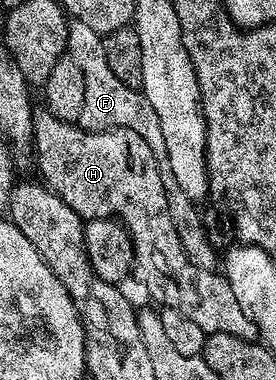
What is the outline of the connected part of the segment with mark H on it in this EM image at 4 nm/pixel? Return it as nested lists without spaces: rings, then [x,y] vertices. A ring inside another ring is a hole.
[[[41,110],[33,117],[32,151],[37,151],[37,166],[41,170],[40,179],[48,187],[79,214],[82,220],[95,218],[116,218],[125,225],[133,243],[133,270],[145,292],[161,308],[179,310],[179,314],[187,314],[191,322],[199,325],[199,330],[206,334],[235,334],[235,338],[257,340],[259,333],[257,324],[243,310],[239,298],[235,298],[235,290],[229,281],[217,270],[199,270],[191,258],[187,258],[187,250],[183,250],[183,242],[179,242],[179,234],[175,230],[175,222],[171,218],[169,199],[165,193],[165,176],[157,169],[159,158],[151,154],[151,146],[135,130],[130,128],[106,128],[90,130],[81,127],[80,123],[55,118],[48,110]]]

